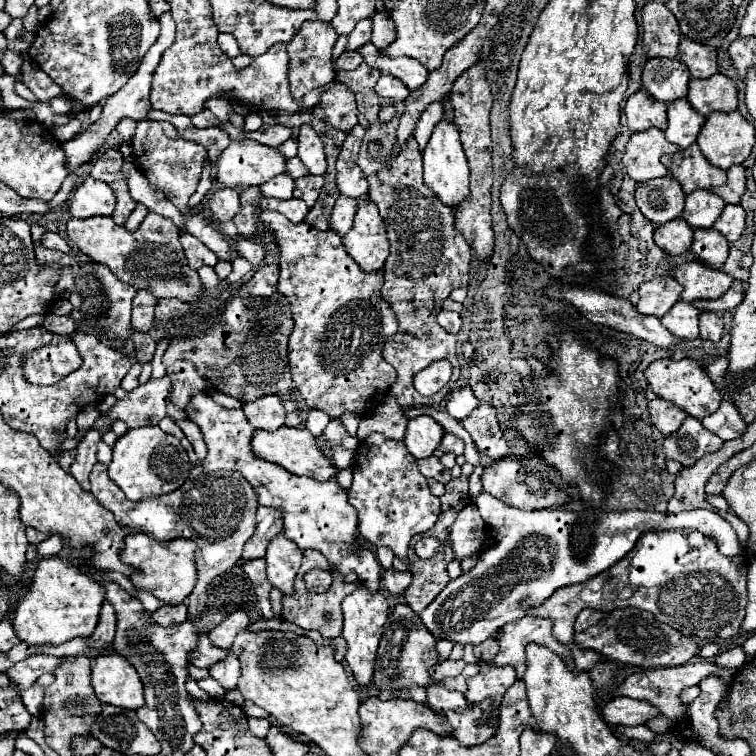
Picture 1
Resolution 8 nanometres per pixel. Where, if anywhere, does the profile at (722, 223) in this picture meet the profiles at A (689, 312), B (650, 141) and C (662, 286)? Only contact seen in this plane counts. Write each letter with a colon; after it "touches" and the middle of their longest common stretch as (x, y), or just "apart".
A: apart
B: apart
C: apart

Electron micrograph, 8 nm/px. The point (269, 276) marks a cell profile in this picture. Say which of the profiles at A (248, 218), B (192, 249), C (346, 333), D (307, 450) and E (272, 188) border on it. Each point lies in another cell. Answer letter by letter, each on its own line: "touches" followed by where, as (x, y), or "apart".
A: apart
B: apart
C: touches (288, 340)
D: touches (293, 427)
E: apart

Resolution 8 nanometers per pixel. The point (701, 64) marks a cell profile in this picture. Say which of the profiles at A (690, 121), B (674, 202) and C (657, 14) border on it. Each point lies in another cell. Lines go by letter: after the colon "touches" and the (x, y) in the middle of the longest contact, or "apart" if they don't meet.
A: apart
B: apart
C: touches (678, 46)

